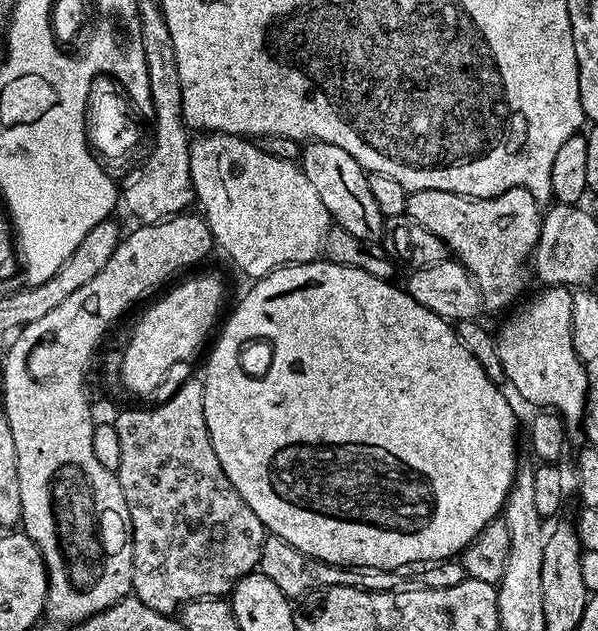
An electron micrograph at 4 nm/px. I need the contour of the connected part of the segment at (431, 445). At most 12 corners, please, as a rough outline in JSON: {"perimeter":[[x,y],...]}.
{"perimeter":[[329,261],[217,332],[204,421],[271,535],[461,556],[518,419],[457,330]]}

